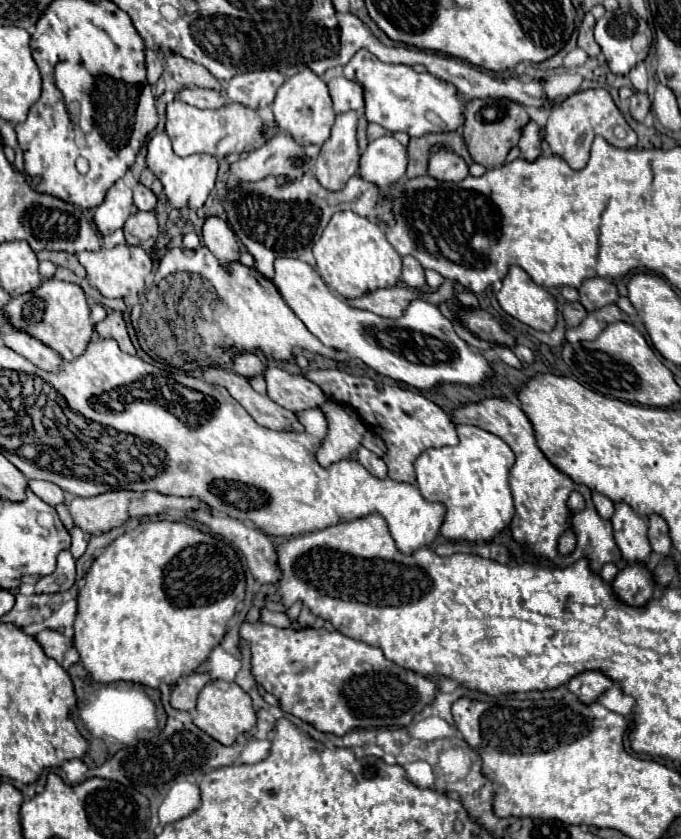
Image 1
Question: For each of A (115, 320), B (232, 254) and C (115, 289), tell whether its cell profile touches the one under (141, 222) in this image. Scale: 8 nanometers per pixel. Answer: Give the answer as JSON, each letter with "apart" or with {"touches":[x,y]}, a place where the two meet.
{"A":"apart","B":"apart","C":{"touches":[139,246]}}

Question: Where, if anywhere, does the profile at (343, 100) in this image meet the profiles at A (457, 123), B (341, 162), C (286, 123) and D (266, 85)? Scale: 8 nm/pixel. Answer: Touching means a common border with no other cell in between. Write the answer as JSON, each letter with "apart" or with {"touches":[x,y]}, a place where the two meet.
{"A":{"touches":[361,88]},"B":{"touches":[347,111]},"C":{"touches":[330,97]},"D":"apart"}

